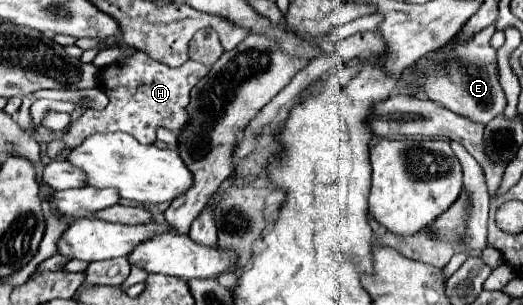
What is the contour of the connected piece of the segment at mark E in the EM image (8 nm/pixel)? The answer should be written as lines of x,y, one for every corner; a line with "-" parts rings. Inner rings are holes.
489,26
489,28
479,30
465,42
453,40
449,46
443,46
445,62
449,62
449,66
433,64
433,62
441,62
441,48
425,54
423,60
417,60
413,72
419,76
419,82
421,82
419,86
427,94
427,98
441,104
443,108
447,108
451,112
457,112
457,114
471,118
473,122
481,122
481,124
487,124
493,116
503,114
505,96
501,94
501,86
499,86
497,54
489,44
493,34
495,34
495,26

